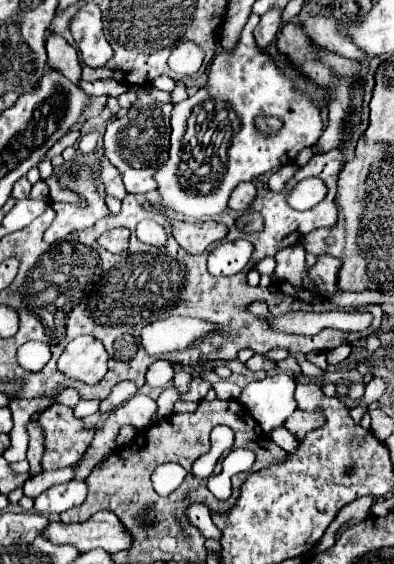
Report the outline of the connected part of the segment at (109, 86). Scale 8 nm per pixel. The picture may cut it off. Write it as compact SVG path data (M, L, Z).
M113 79L97 80L95 82L81 80L78 86L91 96L106 95L115 98L128 90L128 86L125 83L119 84Z

